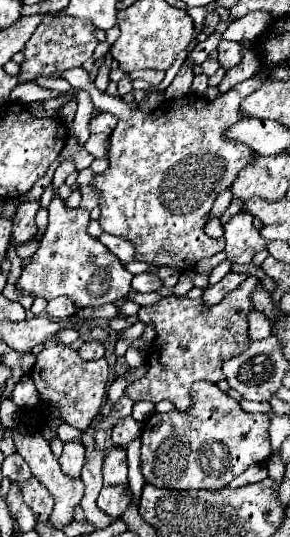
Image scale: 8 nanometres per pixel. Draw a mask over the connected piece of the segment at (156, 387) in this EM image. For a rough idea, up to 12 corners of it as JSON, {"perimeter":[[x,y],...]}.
{"perimeter":[[246,278],[214,308],[166,296],[142,306],[154,326],[134,402],[190,408],[196,380],[224,380],[222,362],[248,344]]}

